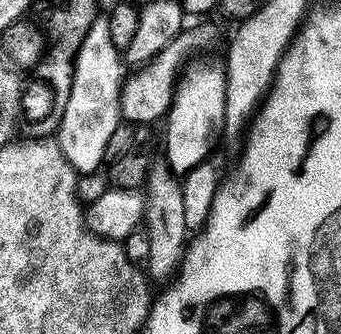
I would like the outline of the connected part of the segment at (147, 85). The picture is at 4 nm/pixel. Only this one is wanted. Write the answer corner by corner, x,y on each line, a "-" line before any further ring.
198,25
195,29
186,27
178,37
172,39
155,57
141,67
133,70
122,83
122,115
127,122
138,127
153,126
153,121
161,122
170,110
173,103
175,86
179,82
184,70
187,68
189,59
193,53
201,51
205,45
214,41
218,29
214,25

